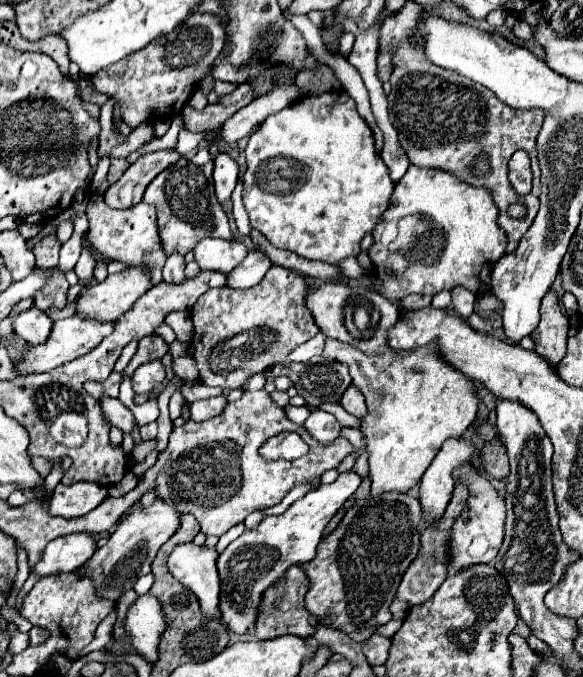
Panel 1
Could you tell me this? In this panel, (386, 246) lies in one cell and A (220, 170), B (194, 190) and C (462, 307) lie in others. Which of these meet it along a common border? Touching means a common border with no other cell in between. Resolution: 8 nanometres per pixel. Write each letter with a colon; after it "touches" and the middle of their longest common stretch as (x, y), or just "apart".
A: apart
B: apart
C: touches (467, 288)

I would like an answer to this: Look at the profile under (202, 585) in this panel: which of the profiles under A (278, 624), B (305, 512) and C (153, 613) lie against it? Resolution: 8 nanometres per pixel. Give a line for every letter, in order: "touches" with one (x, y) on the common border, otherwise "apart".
A: apart
B: touches (221, 586)
C: apart

